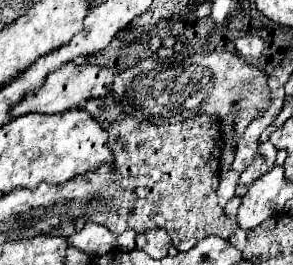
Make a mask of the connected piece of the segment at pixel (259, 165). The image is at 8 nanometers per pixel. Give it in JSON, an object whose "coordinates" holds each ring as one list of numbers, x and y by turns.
{"coordinates":[[259,146,253,162,251,162,249,168,241,174,239,184,249,186,253,180,257,180,257,178,263,176,265,172,269,172,269,170,273,168,273,164,275,164,275,154,277,154,275,146,273,146,273,148,261,148,261,146]]}

